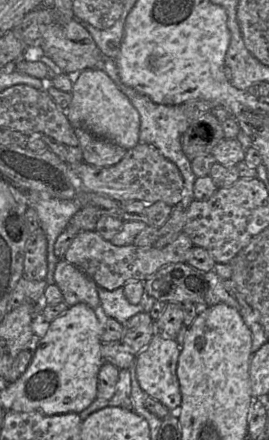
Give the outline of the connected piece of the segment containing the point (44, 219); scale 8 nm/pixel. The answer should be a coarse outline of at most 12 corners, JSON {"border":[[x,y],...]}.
{"border":[[31,191],[28,206],[36,210],[47,238],[47,287],[55,284],[59,258],[55,242],[80,205]]}

